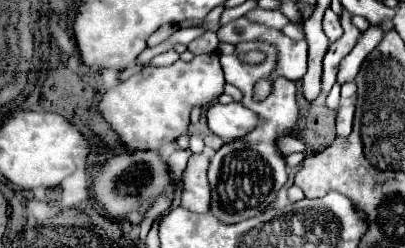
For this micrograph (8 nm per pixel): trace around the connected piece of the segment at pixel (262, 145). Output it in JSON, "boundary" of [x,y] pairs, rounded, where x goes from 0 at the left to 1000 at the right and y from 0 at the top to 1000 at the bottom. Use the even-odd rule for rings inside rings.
{"boundary":[[[617,161],[583,177],[583,210],[568,226],[543,226],[543,258],[558,306],[558,331],[583,347],[598,371],[598,419],[622,444],[637,468],[637,500],[622,532],[612,532],[593,565],[558,573],[519,645],[514,669],[514,734],[523,766],[519,798],[519,863],[533,871],[548,903],[583,903],[607,879],[632,871],[637,855],[657,847],[657,831],[677,806],[681,774],[711,734],[711,669],[701,629],[686,605],[686,556],[691,548],[721,548],[731,540],[731,500],[741,476],[741,435],[731,403],[731,339],[701,306],[677,323],[677,363],[652,411],[622,403],[622,355],[627,339],[672,298],[686,266],[686,202],[677,177],[652,161]],[[612,202],[647,202],[657,218],[652,258],[642,266],[612,266],[588,242],[593,210]]]}

